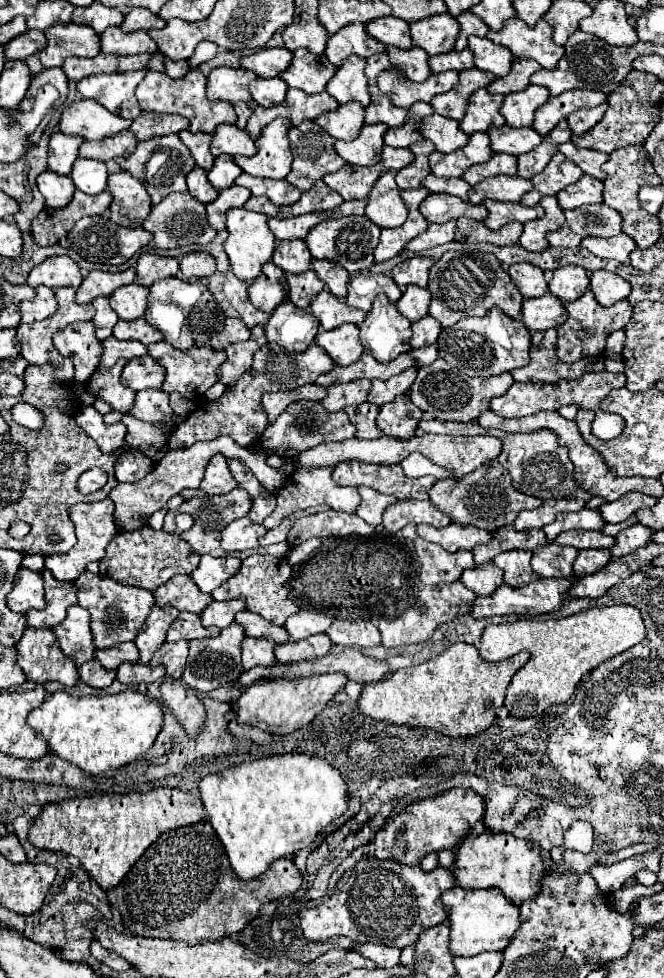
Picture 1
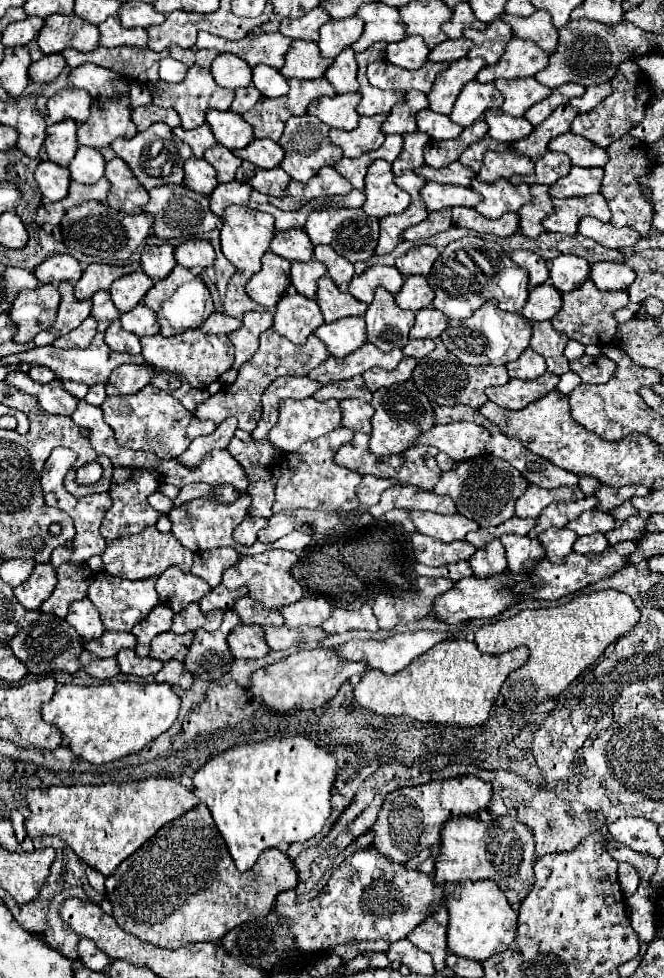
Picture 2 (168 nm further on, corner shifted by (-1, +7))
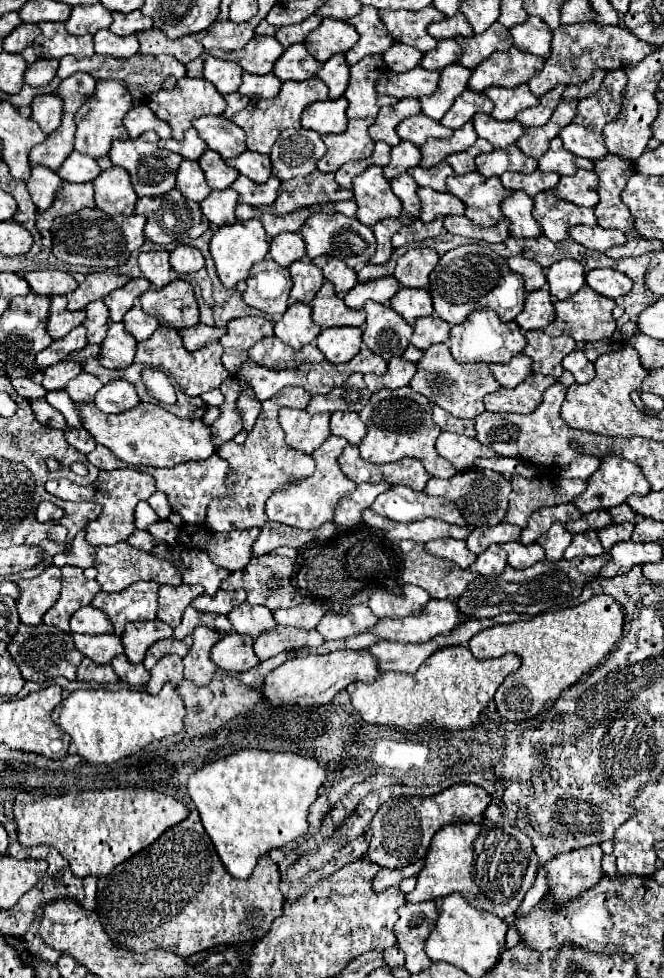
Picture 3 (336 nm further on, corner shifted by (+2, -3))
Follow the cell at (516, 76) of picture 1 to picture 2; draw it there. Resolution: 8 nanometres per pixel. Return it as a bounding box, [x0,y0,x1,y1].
[477,37,549,83]

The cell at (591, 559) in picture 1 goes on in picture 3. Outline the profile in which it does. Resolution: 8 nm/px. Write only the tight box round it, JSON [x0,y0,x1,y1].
[564,529,604,559]

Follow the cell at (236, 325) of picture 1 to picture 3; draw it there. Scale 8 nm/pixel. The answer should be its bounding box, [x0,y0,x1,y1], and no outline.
[178,323,226,351]

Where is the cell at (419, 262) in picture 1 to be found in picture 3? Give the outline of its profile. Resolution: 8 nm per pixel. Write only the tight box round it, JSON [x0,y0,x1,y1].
[394,247,438,287]

